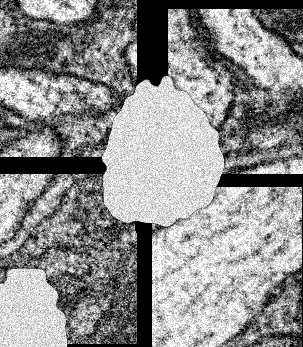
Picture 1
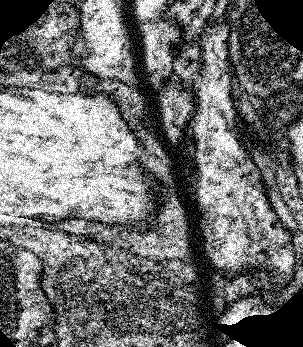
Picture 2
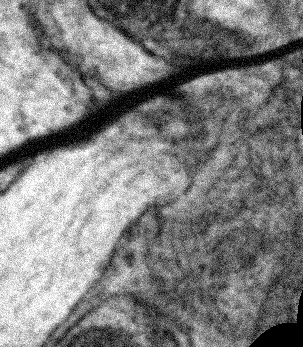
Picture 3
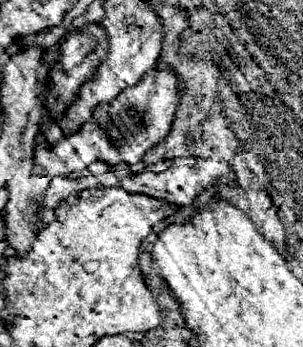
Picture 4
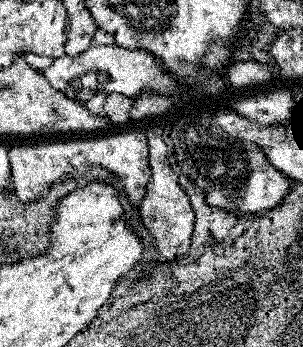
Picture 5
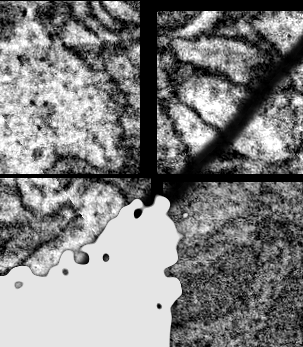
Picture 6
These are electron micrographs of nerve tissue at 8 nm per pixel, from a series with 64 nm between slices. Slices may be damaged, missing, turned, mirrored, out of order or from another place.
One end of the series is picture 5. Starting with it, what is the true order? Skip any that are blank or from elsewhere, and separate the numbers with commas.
5, 4, 6, 2, 3, 1

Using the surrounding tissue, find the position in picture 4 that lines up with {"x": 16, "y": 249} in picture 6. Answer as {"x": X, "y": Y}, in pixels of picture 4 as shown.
{"x": 178, "y": 345}

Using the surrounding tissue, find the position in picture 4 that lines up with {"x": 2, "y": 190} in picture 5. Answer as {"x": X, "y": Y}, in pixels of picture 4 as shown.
{"x": 158, "y": 344}

